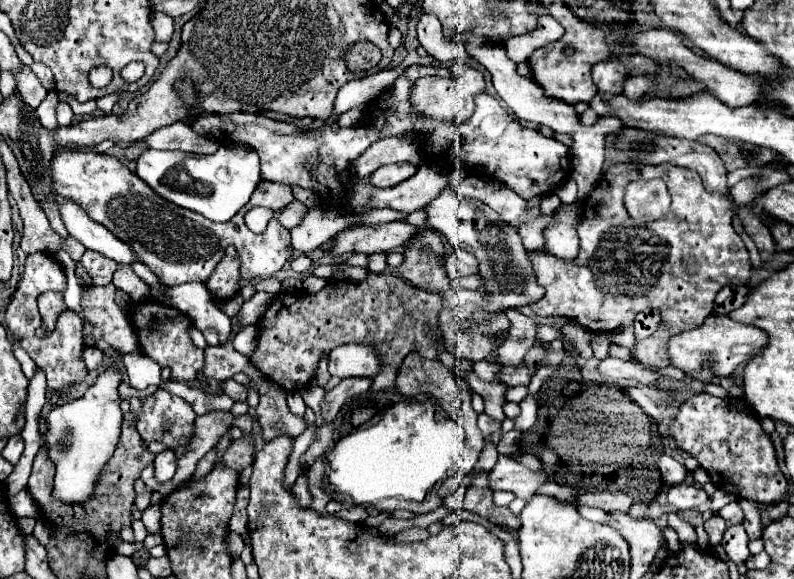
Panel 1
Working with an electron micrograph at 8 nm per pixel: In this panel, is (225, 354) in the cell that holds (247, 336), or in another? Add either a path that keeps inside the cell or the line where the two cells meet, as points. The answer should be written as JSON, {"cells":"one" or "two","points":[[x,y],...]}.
{"cells":"two","points":[[240,330],[233,340],[233,346],[237,352],[240,352],[249,359]]}

